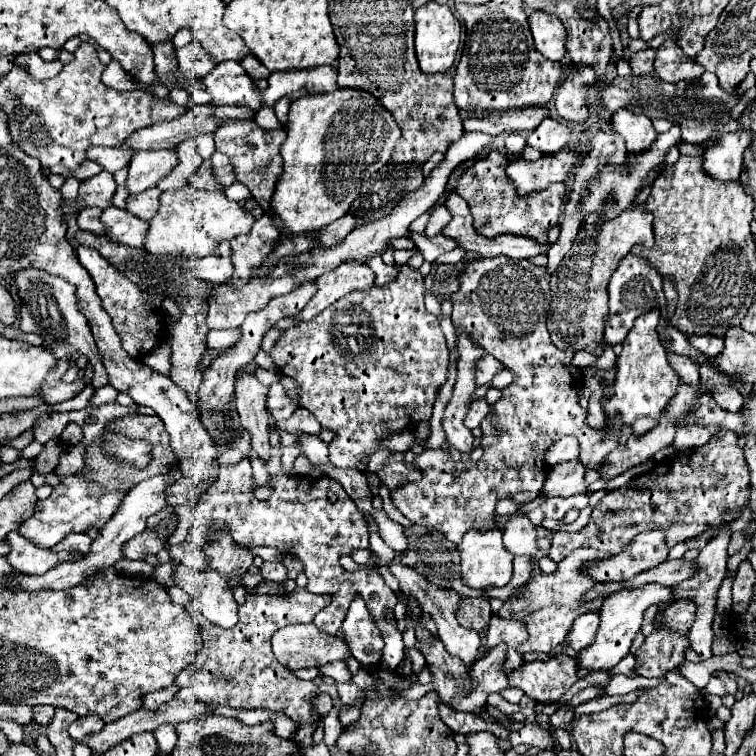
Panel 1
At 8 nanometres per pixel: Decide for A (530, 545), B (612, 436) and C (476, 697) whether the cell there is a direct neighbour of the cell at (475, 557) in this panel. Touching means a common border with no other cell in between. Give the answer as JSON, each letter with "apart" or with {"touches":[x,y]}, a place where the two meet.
{"A":{"touches":[504,545]},"B":{"touches":[476,531]},"C":"apart"}

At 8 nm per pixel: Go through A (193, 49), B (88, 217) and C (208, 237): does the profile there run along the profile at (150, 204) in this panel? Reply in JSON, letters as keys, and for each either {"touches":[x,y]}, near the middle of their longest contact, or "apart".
{"A":"apart","B":"apart","C":{"touches":[158,207]}}

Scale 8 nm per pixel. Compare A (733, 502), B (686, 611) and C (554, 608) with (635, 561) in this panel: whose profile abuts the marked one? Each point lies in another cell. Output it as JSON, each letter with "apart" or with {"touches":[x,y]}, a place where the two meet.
{"A":{"touches":[643,532]},"B":"apart","C":{"touches":[594,563]}}

